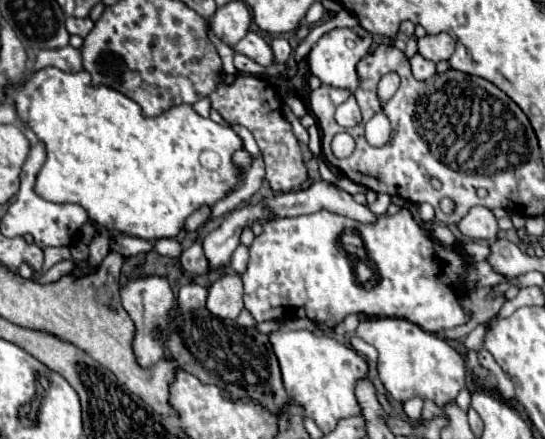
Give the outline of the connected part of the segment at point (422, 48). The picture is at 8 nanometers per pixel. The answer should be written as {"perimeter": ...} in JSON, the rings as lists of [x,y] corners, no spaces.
{"perimeter":[[[439,33],[439,35],[425,35],[419,41],[419,53],[429,59],[429,61],[449,61],[449,57],[455,51],[455,39],[449,37],[447,33]]]}

